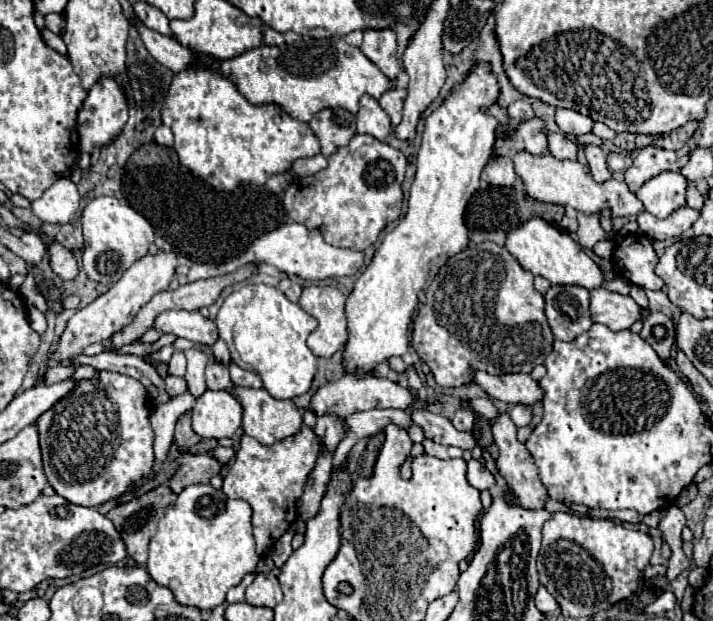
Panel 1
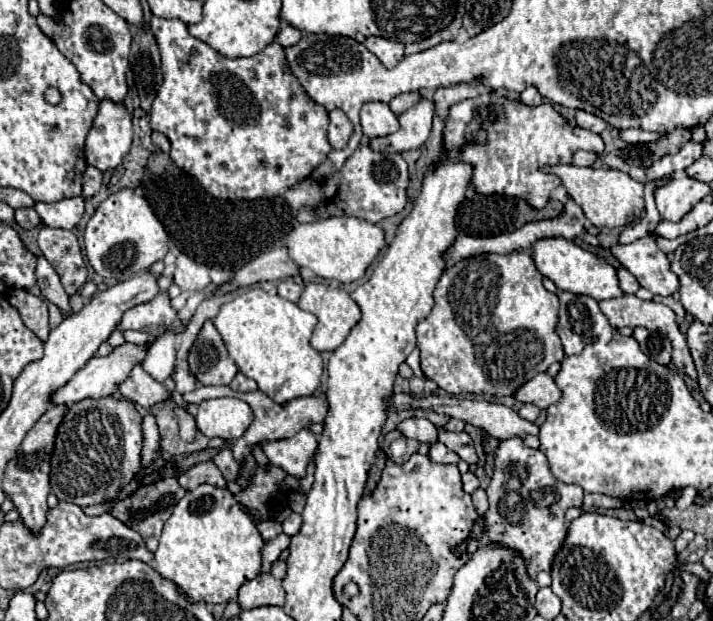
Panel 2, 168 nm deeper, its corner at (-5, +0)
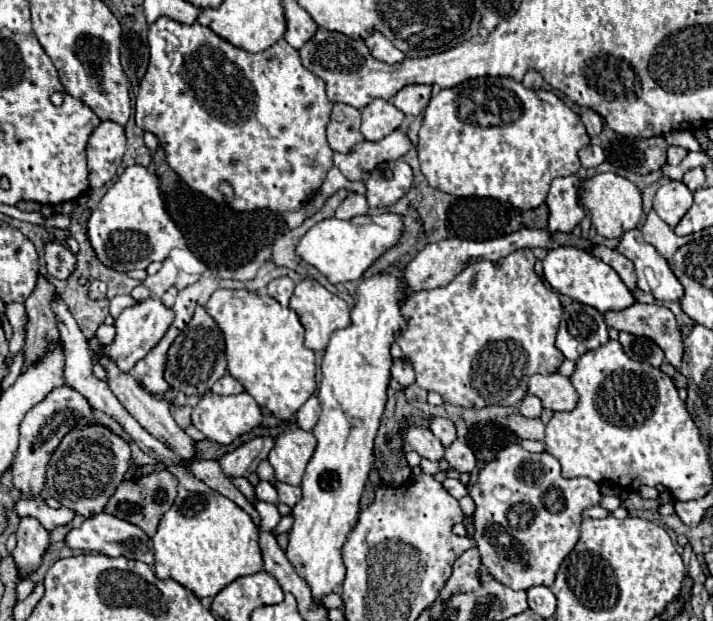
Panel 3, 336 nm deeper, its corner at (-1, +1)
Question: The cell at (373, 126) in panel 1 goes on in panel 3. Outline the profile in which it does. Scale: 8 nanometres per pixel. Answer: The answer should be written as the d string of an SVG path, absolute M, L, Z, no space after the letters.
M377 98L369 106L365 106L361 110L361 114L363 114L361 132L363 132L365 140L381 140L383 136L401 128L405 122L405 114L381 98Z

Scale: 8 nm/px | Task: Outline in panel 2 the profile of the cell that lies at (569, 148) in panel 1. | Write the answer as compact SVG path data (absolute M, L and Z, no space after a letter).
M577 151L577 153L573 155L573 165L577 165L577 167L591 167L591 165L595 163L595 159L597 159L595 153L589 153L589 151Z

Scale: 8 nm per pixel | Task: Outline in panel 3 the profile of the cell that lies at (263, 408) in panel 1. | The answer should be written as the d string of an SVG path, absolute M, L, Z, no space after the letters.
M301 428L275 438L275 446L269 452L269 462L275 470L275 478L289 486L299 486L307 462L315 452L315 436Z

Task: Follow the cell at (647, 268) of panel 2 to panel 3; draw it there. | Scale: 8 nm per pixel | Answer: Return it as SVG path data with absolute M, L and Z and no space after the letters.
M629 230L623 234L619 240L617 252L633 260L635 270L637 270L637 286L643 292L651 292L655 300L665 300L665 302L677 302L683 296L683 286L671 272L667 260L651 248L641 236L641 230Z

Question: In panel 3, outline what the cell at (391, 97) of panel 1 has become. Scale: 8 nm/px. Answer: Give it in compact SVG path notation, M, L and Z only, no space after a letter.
M409 84L403 86L397 94L393 104L405 114L405 116L419 116L431 98L431 86L429 84Z

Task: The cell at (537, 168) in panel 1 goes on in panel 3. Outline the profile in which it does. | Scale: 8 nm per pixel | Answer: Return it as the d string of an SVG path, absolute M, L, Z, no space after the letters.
M597 174L593 178L587 178L583 182L581 190L581 204L591 214L593 226L597 228L597 234L603 238L621 238L623 232L633 230L639 226L639 220L643 216L643 204L641 204L641 192L635 184L631 184L627 178L619 174Z

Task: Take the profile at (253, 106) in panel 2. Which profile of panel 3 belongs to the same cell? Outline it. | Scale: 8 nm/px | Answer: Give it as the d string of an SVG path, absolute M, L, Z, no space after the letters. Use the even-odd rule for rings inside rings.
M159 18L157 22L153 22L149 26L149 50L151 50L151 58L149 58L147 72L145 72L145 76L141 80L141 86L139 86L135 120L137 120L137 126L143 132L153 132L159 138L161 146L167 154L167 164L181 176L181 180L185 184L189 184L193 190L209 196L215 202L225 202L223 194L219 192L219 184L229 182L233 192L235 192L231 206L239 212L253 212L253 210L265 210L265 208L273 210L273 212L295 212L309 200L309 196L313 192L317 192L321 188L321 184L325 180L325 174L333 168L333 150L329 148L327 138L325 138L325 128L327 128L327 120L329 120L333 102L325 94L323 80L319 76L315 76L313 72L309 72L307 68L303 68L303 64L299 60L299 52L295 48L291 48L285 40L279 40L263 52L247 52L243 48L235 48L233 44L227 44L227 40L223 40L221 36L215 36L215 32L211 32L211 28L203 28L199 22L195 22L193 26L183 26L183 24L179 24L171 18ZM161 30L169 30L179 40L177 52L183 56L183 66L175 74L169 72L169 60L165 60L165 54L163 54L165 42L159 38Z

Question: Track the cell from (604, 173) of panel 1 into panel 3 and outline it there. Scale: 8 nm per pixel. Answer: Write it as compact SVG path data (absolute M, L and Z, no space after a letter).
M483 76L483 78L471 78L465 80L463 84L457 84L455 88L443 88L437 94L431 96L431 102L423 114L423 124L419 130L419 146L417 146L417 154L421 156L421 166L423 166L423 176L429 182L429 186L445 192L445 194L453 194L453 196L461 196L461 198L469 198L469 196L481 196L481 198L495 198L501 202L509 202L513 204L517 210L531 210L537 208L545 202L547 192L549 192L549 184L553 178L559 176L569 176L575 174L581 163L579 161L579 150L585 148L589 144L589 136L585 132L585 126L581 124L581 118L559 98L555 96L551 90L533 90L533 88L525 88L521 82L515 82L511 78L503 78L503 76Z

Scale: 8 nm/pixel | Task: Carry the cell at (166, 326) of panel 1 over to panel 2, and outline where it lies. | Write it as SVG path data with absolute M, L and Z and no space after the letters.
M159 293L151 303L129 309L121 321L121 329L137 329L155 337L163 335L167 329L183 333L185 325L187 323L179 319L179 313L173 309L167 293Z

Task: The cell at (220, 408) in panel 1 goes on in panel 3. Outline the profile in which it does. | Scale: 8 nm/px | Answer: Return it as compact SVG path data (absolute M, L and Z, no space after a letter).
M241 392L237 396L209 394L199 400L199 404L193 408L191 418L193 418L193 426L197 430L201 430L205 434L205 438L219 442L219 444L231 444L241 434L247 434L253 428L257 428L263 422L263 412L261 412L259 404L247 392Z

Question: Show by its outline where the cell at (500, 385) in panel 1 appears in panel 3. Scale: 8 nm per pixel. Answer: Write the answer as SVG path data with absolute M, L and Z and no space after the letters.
M561 374L531 376L529 394L539 396L543 400L543 408L549 408L553 412L569 412L579 402L579 394L575 392L571 380Z

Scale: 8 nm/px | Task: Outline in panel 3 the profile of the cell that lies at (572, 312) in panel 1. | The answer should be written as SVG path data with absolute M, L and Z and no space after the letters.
M573 302L563 310L557 348L565 358L579 360L581 354L603 346L607 340L609 336L605 320L595 308Z

